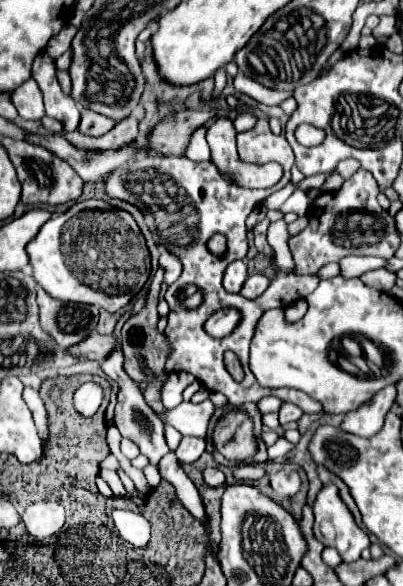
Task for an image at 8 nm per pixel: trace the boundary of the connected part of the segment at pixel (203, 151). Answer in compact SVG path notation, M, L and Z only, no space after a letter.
M200 126L194 134L192 134L192 144L188 146L188 152L186 156L190 160L210 160L210 148L208 148L208 142L206 142L206 128Z

